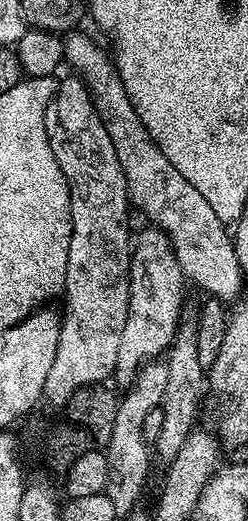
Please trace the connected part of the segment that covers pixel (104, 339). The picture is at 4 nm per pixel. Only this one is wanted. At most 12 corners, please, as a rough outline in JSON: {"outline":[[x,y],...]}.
{"outline":[[79,77],[47,140],[71,198],[43,399],[112,378],[129,317],[126,177]]}

